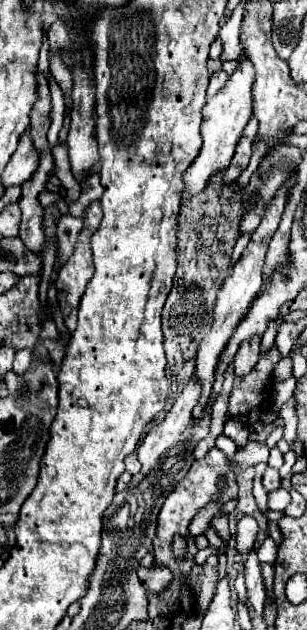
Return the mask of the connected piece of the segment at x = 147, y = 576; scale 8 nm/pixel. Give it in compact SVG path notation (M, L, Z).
M158 565L158 567L152 567L152 569L140 567L138 569L138 577L144 583L148 583L148 587L150 587L152 593L162 593L166 589L168 581L172 579L172 571L168 567L164 567L164 565Z

